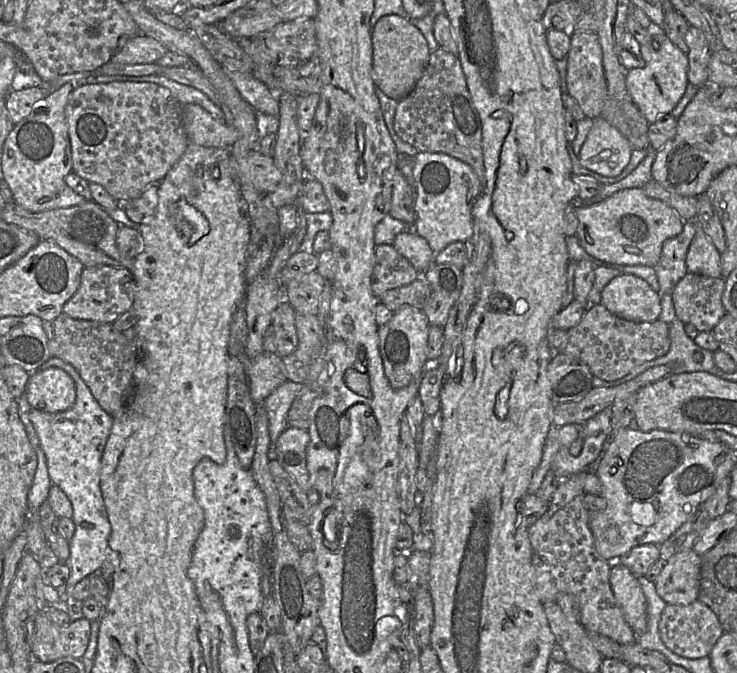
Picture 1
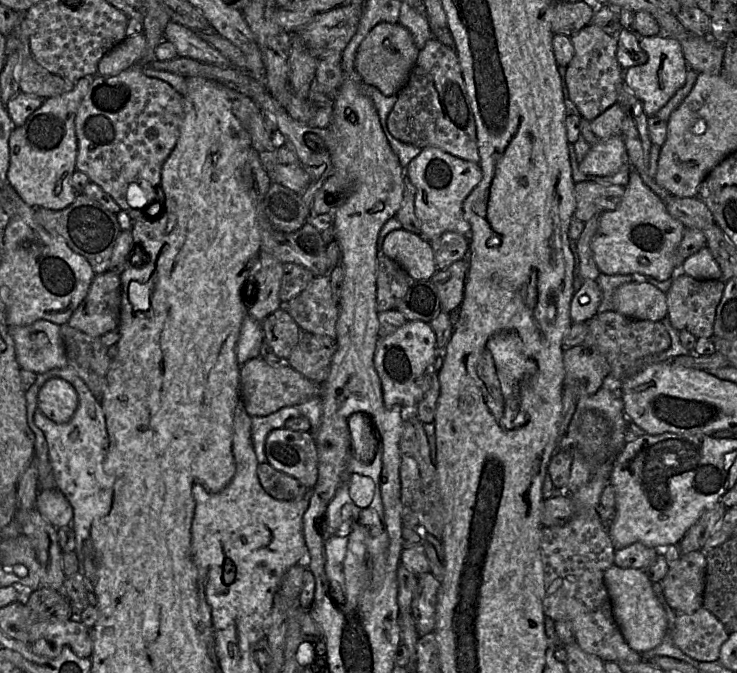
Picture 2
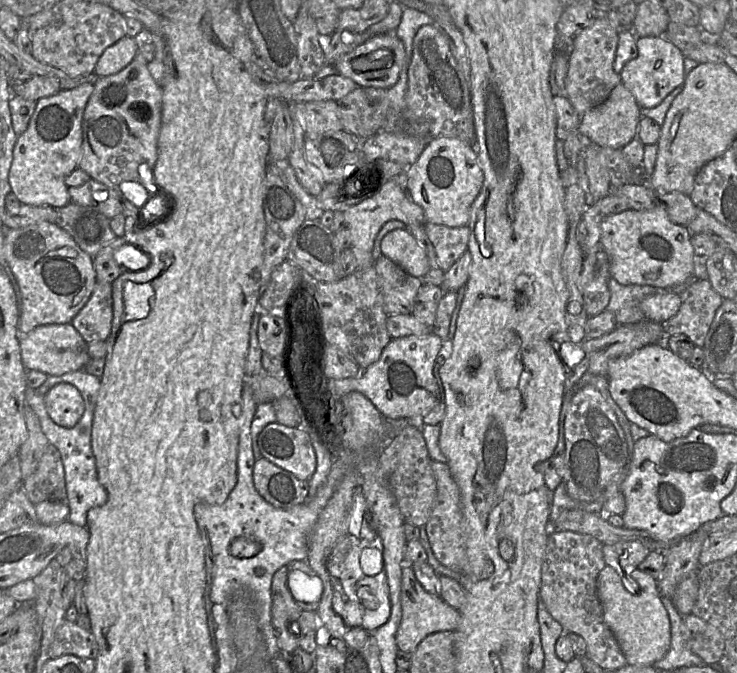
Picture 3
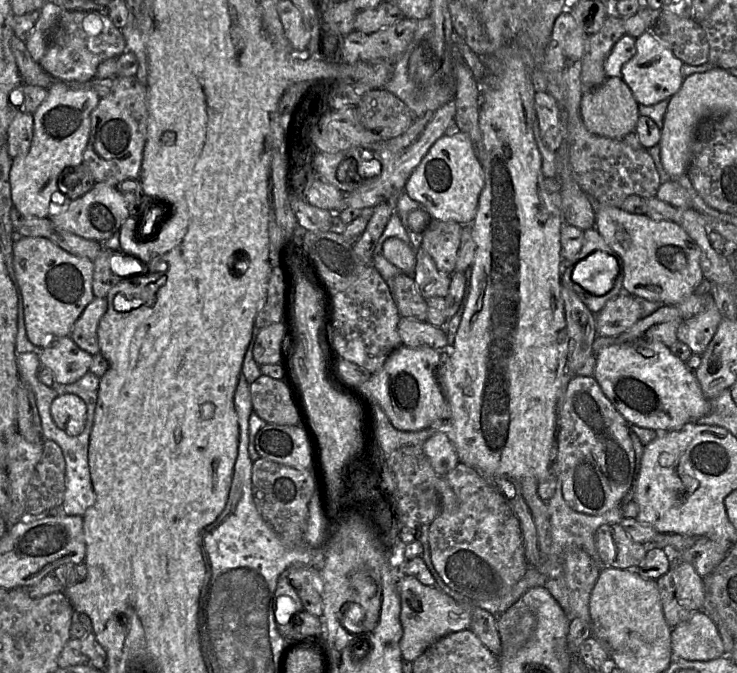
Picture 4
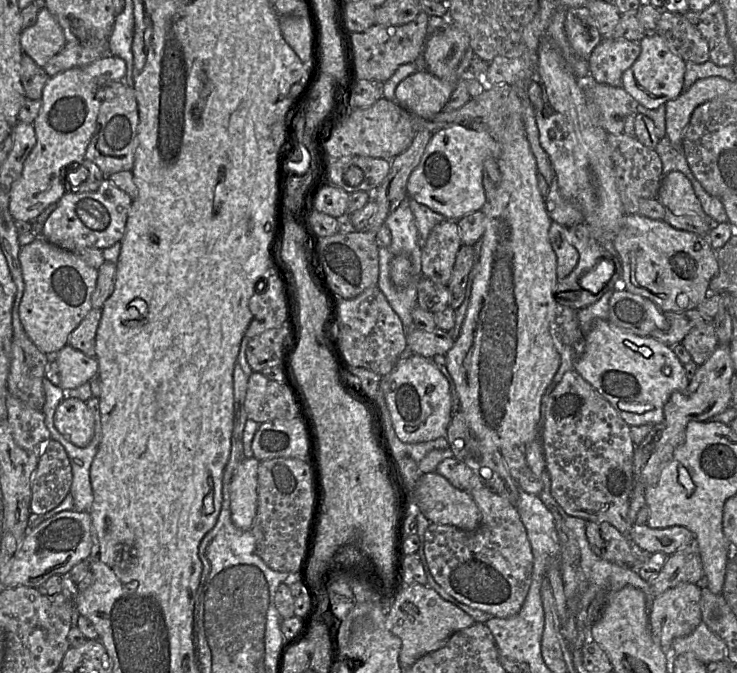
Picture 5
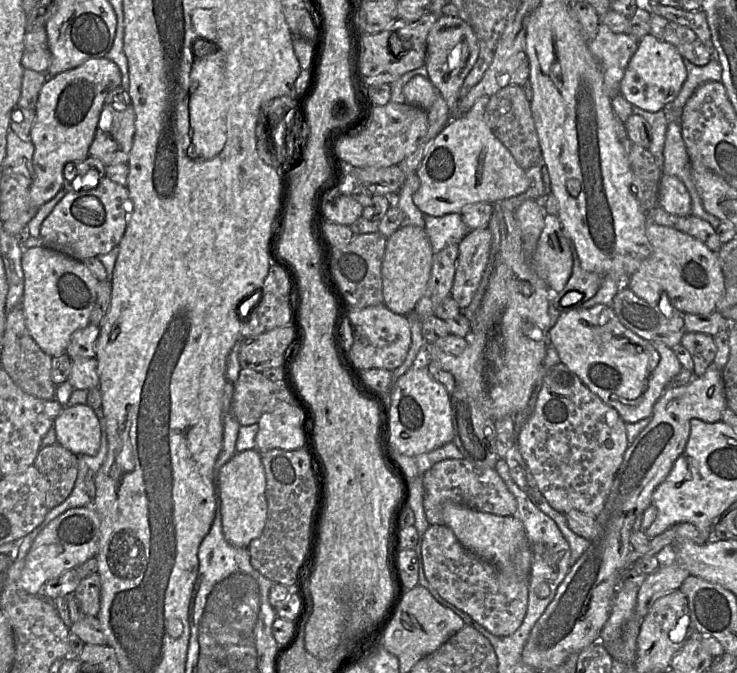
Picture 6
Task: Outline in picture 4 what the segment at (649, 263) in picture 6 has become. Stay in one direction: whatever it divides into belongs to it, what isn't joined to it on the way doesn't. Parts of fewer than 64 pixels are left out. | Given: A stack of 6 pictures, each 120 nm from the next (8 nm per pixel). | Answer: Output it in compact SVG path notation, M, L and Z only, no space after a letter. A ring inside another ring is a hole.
M592 199L590 203L595 209L595 228L622 260L622 285L628 294L676 306L695 291L704 278L700 250L681 226L672 221L656 221L644 214L631 214L617 207L598 204Z

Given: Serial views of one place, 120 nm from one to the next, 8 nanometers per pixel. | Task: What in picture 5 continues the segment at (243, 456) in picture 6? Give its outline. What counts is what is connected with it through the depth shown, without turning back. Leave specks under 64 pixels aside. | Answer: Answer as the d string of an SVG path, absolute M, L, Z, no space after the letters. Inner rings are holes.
M255 457L246 458L235 470L230 484L230 510L233 524L250 530L256 517L258 467Z

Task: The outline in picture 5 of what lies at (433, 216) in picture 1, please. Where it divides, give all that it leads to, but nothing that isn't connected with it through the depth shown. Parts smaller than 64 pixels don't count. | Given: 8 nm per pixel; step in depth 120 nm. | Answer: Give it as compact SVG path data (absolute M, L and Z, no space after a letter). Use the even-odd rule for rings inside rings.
M453 125L433 133L419 165L411 173L407 194L449 221L479 211L485 203L483 163L487 158L498 160L502 148L487 130L474 130Z

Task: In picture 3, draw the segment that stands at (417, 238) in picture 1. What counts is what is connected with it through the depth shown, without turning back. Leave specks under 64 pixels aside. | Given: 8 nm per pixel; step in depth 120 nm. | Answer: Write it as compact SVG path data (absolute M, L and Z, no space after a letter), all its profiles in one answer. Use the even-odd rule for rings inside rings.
M405 229L388 232L381 242L381 251L384 256L414 277L422 278L430 269L425 250Z

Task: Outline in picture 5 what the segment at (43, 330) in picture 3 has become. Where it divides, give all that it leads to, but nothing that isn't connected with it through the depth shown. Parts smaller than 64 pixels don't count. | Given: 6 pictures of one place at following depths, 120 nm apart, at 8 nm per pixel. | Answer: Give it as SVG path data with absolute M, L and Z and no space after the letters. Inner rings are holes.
M69 344L57 352L54 359L60 374L60 387L63 390L77 388L98 377L98 361L95 357L88 357Z

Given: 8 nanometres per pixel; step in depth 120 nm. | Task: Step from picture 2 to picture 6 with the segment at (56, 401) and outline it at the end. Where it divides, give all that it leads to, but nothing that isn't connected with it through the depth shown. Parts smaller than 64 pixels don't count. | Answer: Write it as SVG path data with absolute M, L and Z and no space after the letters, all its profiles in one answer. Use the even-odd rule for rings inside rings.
M86 405L64 406L54 420L57 443L74 455L94 456L100 447L101 430L95 410Z

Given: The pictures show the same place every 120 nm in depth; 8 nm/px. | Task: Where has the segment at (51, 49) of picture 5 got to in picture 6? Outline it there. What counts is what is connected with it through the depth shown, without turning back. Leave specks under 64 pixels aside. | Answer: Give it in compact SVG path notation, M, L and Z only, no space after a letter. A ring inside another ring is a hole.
M46 26L26 32L21 65L24 69L47 72L51 63Z

